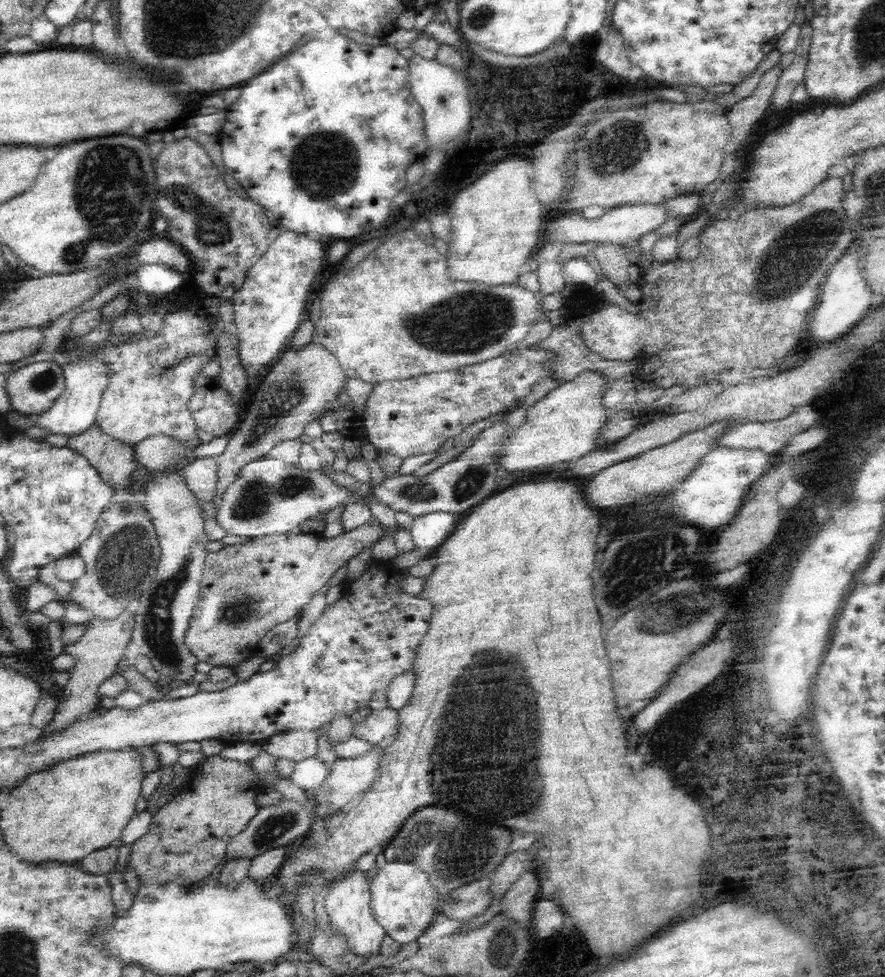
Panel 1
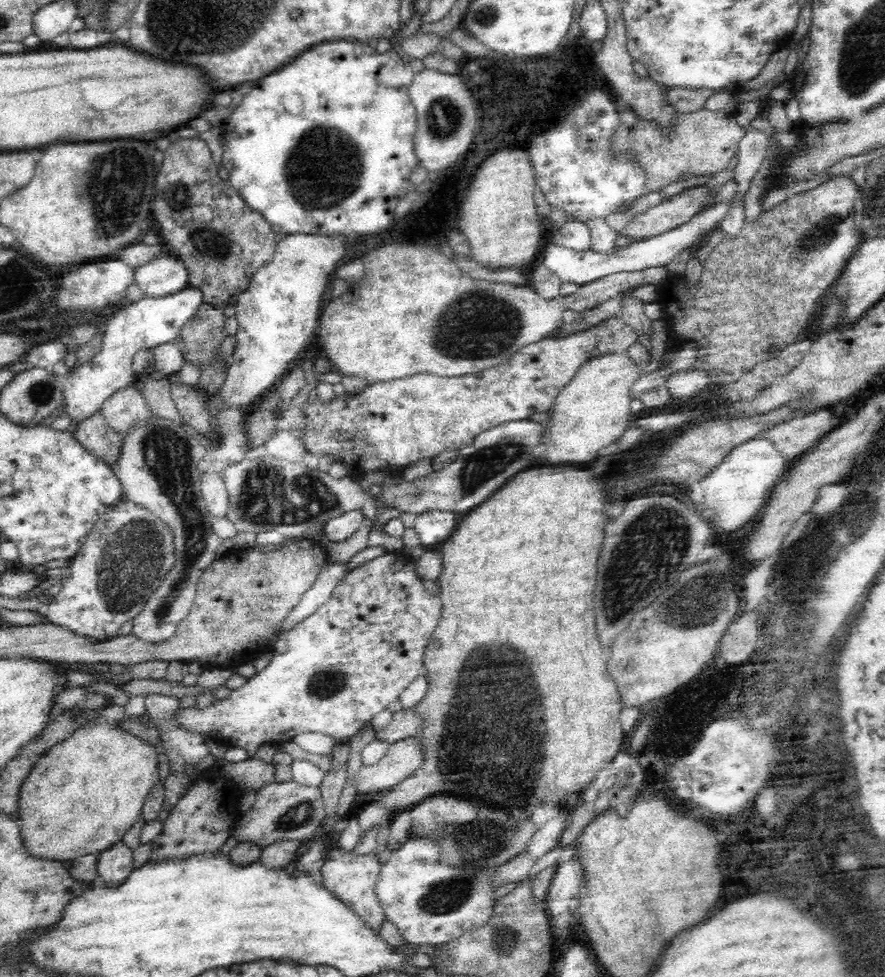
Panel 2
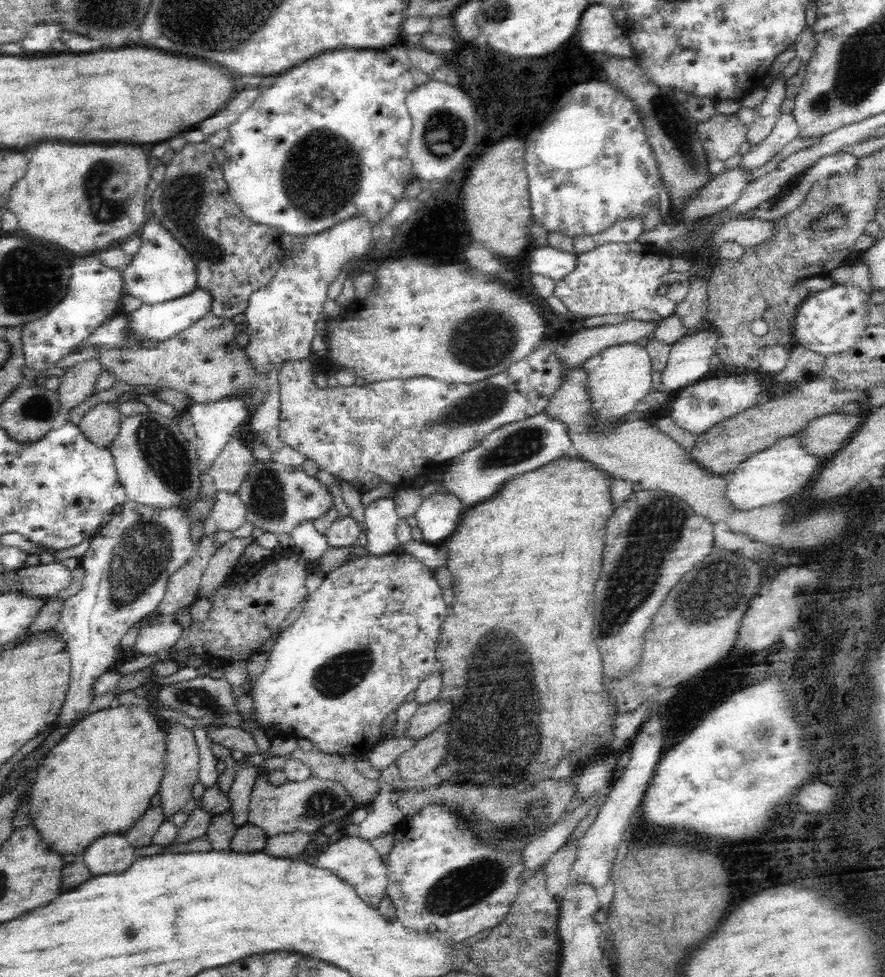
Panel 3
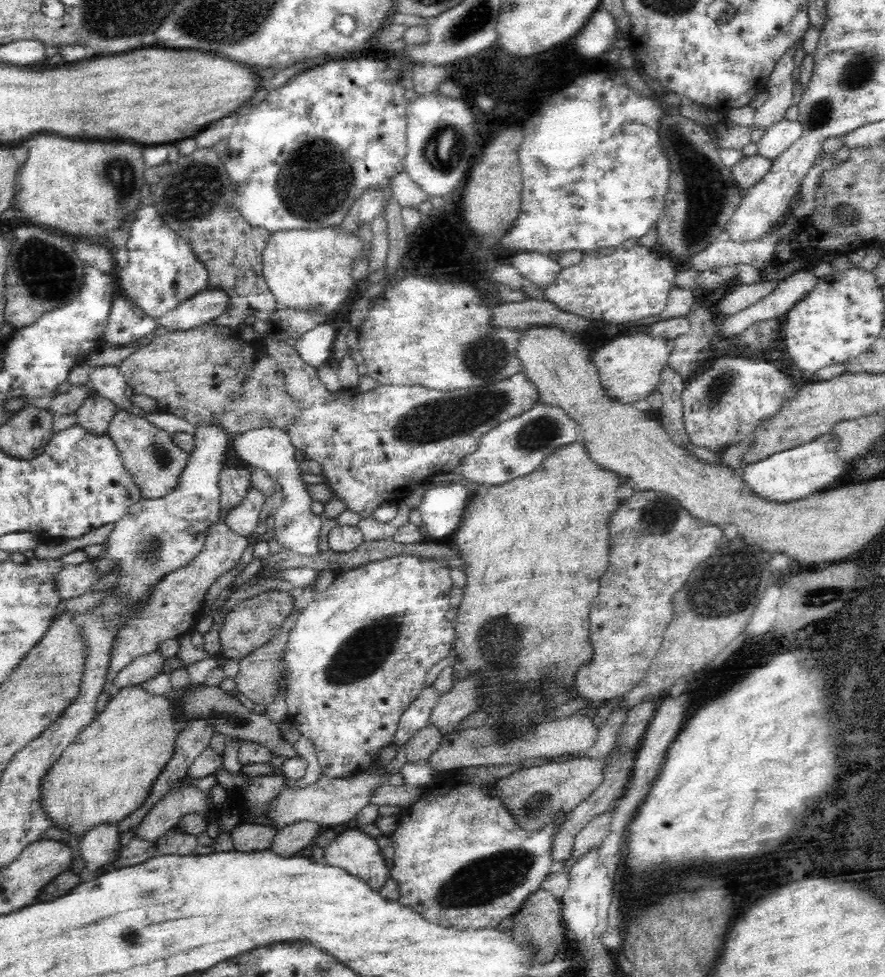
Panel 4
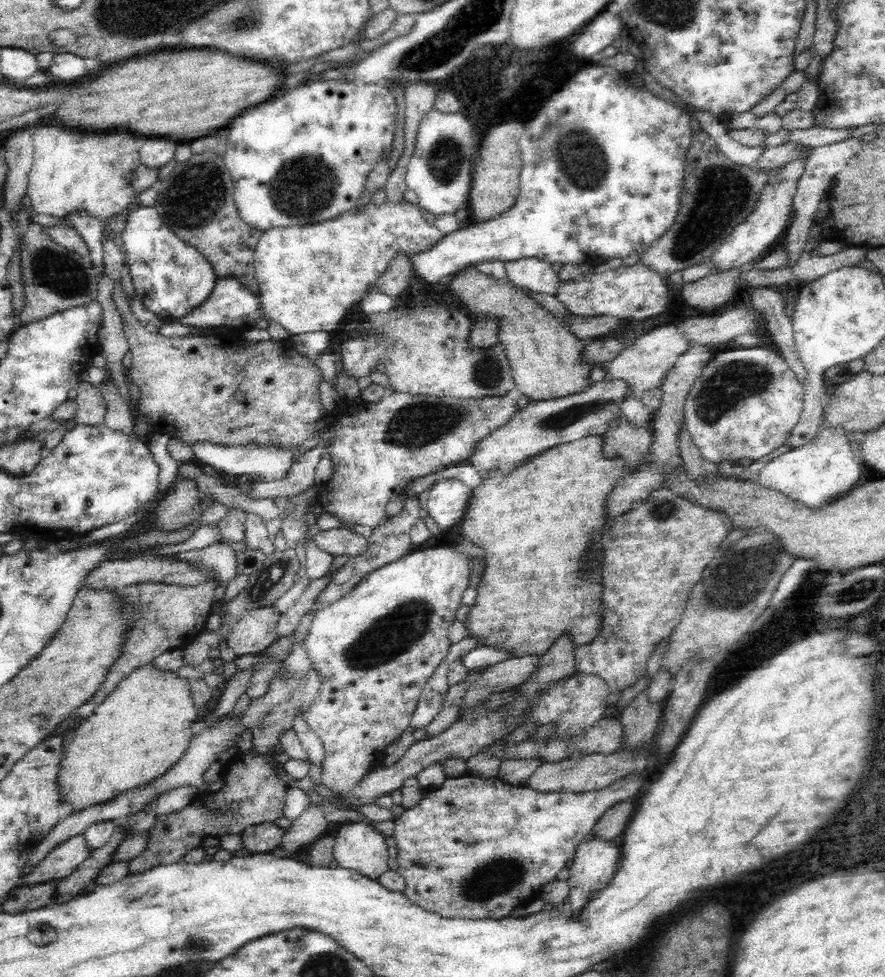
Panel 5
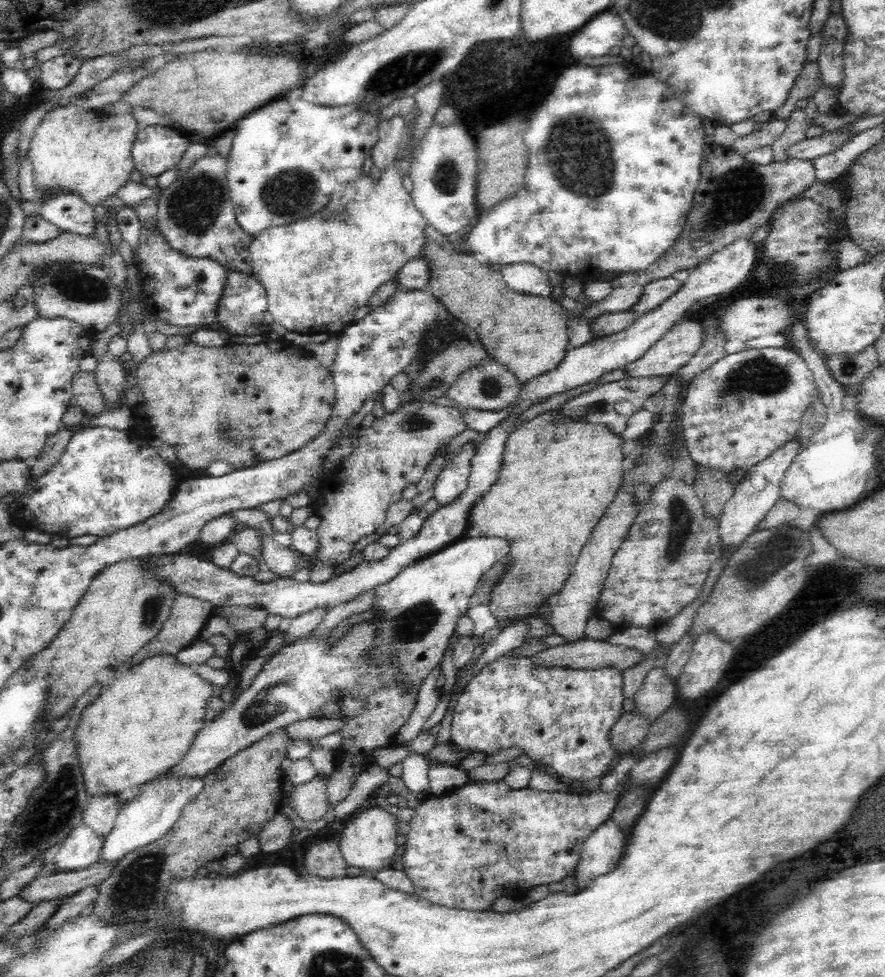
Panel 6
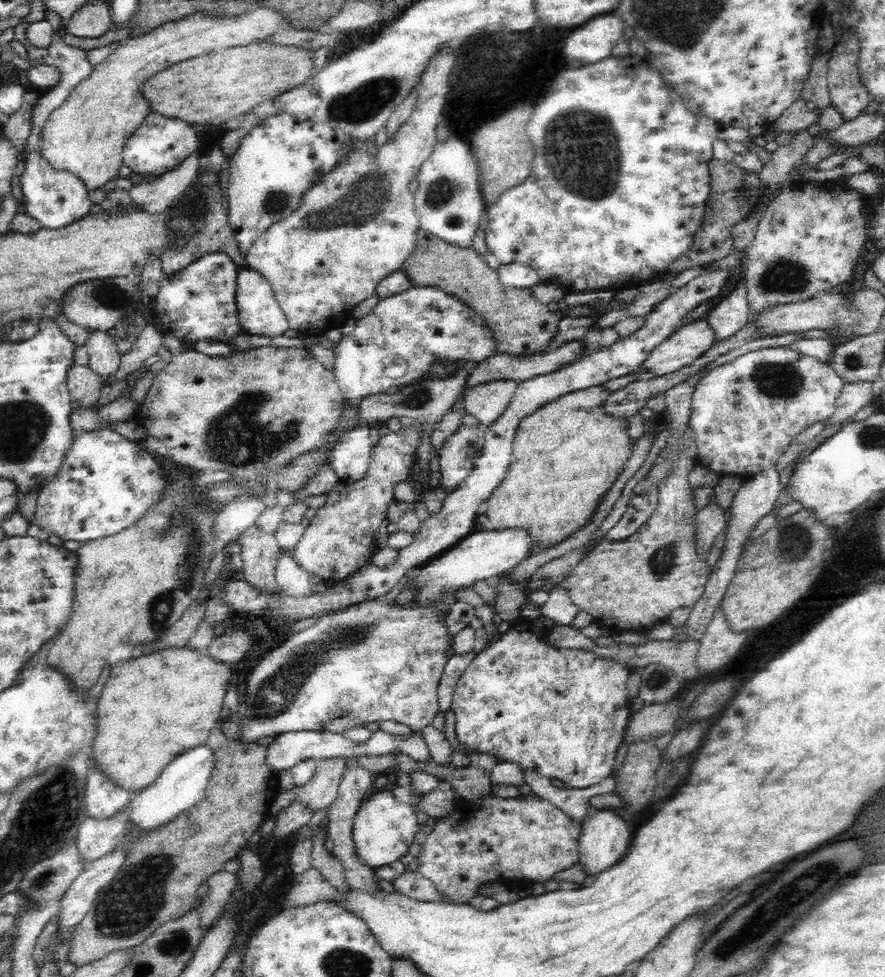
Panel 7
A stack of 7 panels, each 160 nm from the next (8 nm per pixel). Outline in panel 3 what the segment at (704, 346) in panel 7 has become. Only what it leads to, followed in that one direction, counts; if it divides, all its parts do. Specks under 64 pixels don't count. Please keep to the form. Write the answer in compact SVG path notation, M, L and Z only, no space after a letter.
M638 343L619 344L600 351L584 364L588 375L590 435L603 434L624 424L625 416L652 390L652 359L646 347Z

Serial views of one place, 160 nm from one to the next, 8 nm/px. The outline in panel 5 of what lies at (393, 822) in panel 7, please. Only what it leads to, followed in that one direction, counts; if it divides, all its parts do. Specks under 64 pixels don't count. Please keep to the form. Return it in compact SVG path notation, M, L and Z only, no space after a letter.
M348 822L335 836L333 859L342 868L377 880L388 870L386 838L369 823Z

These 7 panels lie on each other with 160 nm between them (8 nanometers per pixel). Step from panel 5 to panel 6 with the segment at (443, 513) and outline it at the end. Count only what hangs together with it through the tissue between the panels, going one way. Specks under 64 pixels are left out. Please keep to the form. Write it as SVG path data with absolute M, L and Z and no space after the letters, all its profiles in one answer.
M468 442L462 446L460 454L450 460L444 466L435 485L434 499L438 501L438 507L444 508L458 500L458 496L468 488L468 479L471 472L472 458L477 454L477 446L474 442Z

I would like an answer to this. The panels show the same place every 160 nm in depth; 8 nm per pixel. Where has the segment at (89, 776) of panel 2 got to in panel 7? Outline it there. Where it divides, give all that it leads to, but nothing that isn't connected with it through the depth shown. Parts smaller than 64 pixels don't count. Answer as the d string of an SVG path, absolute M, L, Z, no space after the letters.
M187 644L180 648L166 647L113 665L96 707L96 737L90 750L92 764L116 786L131 793L154 784L179 754L204 744L210 731L218 727L219 719L226 713L226 692L235 676L230 664L214 659L207 650L200 653Z

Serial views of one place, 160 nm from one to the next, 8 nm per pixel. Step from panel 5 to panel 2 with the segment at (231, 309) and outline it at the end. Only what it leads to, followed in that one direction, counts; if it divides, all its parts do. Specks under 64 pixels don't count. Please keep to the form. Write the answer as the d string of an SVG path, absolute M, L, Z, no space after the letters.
M188 286L168 296L145 296L137 302L123 303L117 307L114 316L105 323L101 348L96 352L96 356L92 356L86 364L80 364L76 374L66 375L66 390L63 390L66 392L64 410L72 416L72 420L82 424L88 417L101 410L104 401L112 396L112 393L118 392L120 388L126 388L132 380L133 356L141 350L173 341L202 302L202 291Z

